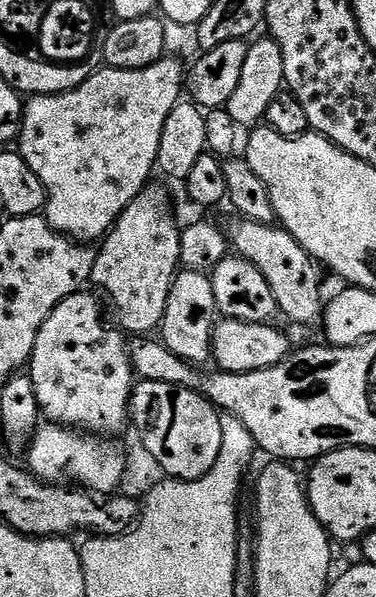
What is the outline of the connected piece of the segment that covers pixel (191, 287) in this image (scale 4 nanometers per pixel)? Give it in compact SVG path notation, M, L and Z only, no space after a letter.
M180 269L169 292L169 300L161 327L161 341L173 353L181 356L181 360L192 364L210 363L213 358L211 341L213 340L216 321L217 311L213 300L213 284L210 277L196 270Z

